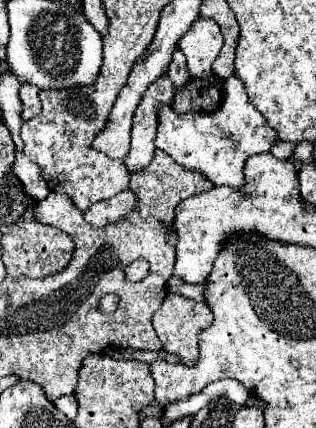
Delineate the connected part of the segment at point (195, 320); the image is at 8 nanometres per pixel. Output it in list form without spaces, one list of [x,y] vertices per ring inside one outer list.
[[[169,292],[161,304],[161,308],[153,314],[153,328],[159,336],[159,340],[163,342],[163,350],[171,352],[171,354],[179,354],[183,364],[195,362],[199,358],[199,350],[197,350],[197,336],[199,332],[209,326],[209,322],[213,320],[213,312],[209,310],[209,306],[205,302],[195,302],[189,298],[183,298],[181,294]]]

